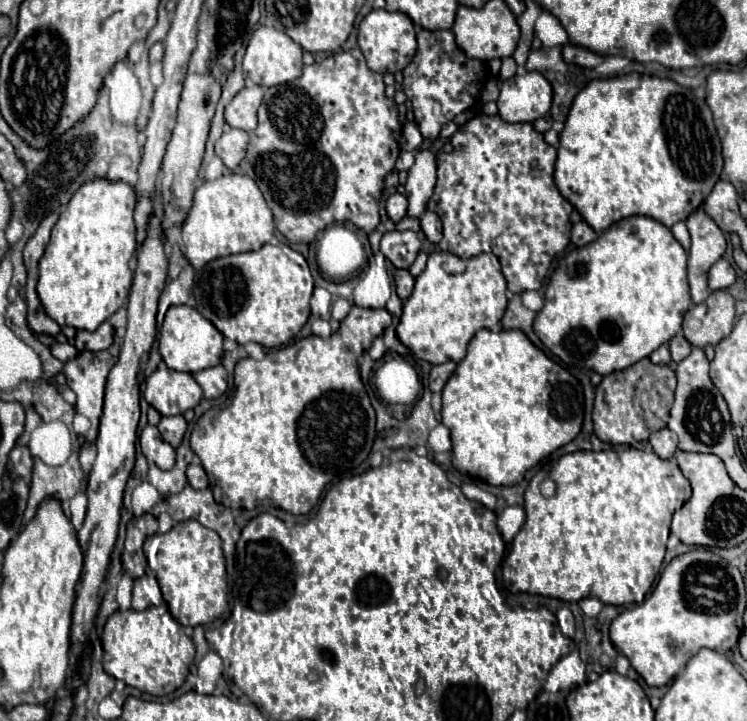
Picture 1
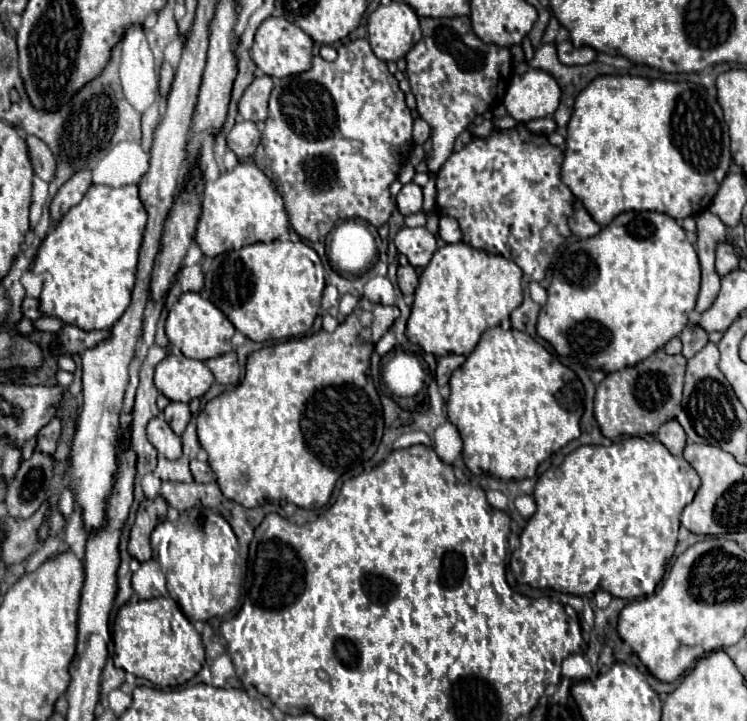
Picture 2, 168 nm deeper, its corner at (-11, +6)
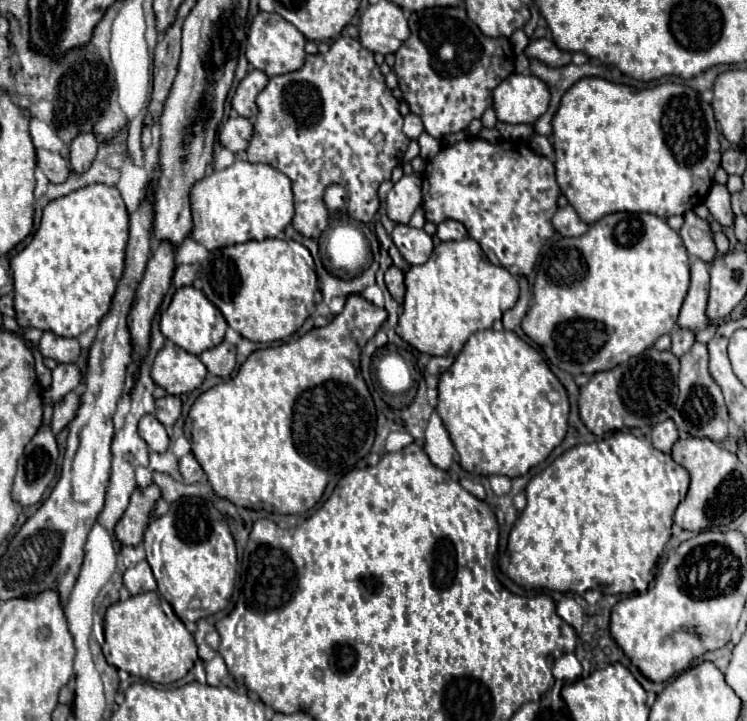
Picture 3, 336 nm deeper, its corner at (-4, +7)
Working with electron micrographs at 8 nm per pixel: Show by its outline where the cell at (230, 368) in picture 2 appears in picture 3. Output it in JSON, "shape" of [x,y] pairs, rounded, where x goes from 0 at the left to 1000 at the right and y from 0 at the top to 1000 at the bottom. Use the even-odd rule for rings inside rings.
{"shape":[[[297,473],[295,479],[276,484],[268,492],[268,498],[284,520],[305,526],[308,517],[313,515],[313,509],[316,509],[316,481],[305,473]]]}

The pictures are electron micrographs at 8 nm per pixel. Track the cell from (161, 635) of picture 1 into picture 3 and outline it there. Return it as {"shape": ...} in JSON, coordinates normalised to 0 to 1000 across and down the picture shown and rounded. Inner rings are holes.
{"shape":[[[198,820],[198,822],[187,822],[179,828],[171,828],[169,834],[158,834],[153,839],[147,839],[142,847],[142,859],[139,859],[139,883],[142,892],[137,897],[139,911],[147,922],[153,922],[155,928],[166,928],[174,936],[190,939],[193,945],[203,945],[203,947],[233,947],[238,942],[244,942],[257,922],[265,914],[262,906],[262,892],[260,883],[252,878],[252,872],[233,850],[233,845],[225,839],[225,834],[220,834],[220,828],[209,820]]]}

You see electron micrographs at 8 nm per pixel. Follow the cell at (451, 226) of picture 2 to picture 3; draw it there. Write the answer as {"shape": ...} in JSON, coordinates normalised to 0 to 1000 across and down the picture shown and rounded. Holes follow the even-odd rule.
{"shape":[[[594,307],[586,312],[586,331],[589,334],[605,334],[605,331],[621,331],[627,329],[627,320],[621,318],[621,312],[616,312],[613,307]]]}

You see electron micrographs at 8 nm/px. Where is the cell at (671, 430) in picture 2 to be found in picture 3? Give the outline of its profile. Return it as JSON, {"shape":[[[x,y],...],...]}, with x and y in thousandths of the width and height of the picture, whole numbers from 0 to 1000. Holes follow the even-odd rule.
{"shape":[[[892,581],[892,584],[881,587],[881,589],[873,595],[870,609],[873,609],[873,617],[876,617],[878,623],[884,623],[886,628],[897,628],[902,612],[908,609],[908,595],[905,595],[902,584],[900,584],[900,581]]]}

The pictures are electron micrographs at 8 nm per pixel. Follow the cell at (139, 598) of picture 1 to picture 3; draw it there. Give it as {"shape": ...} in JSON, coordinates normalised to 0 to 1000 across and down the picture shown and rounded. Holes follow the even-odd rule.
{"shape":[[[187,778],[179,786],[171,786],[166,795],[166,811],[177,825],[209,820],[209,803],[203,798],[203,789],[195,778]]]}

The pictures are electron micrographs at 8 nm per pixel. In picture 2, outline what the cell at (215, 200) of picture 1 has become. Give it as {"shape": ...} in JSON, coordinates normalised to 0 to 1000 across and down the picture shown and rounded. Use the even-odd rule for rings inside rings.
{"shape":[[[323,225],[312,236],[303,234],[290,250],[272,255],[272,291],[261,336],[277,358],[288,358],[290,352],[320,347],[341,336],[365,336],[384,327],[384,322],[387,302],[379,275],[339,225]]]}

